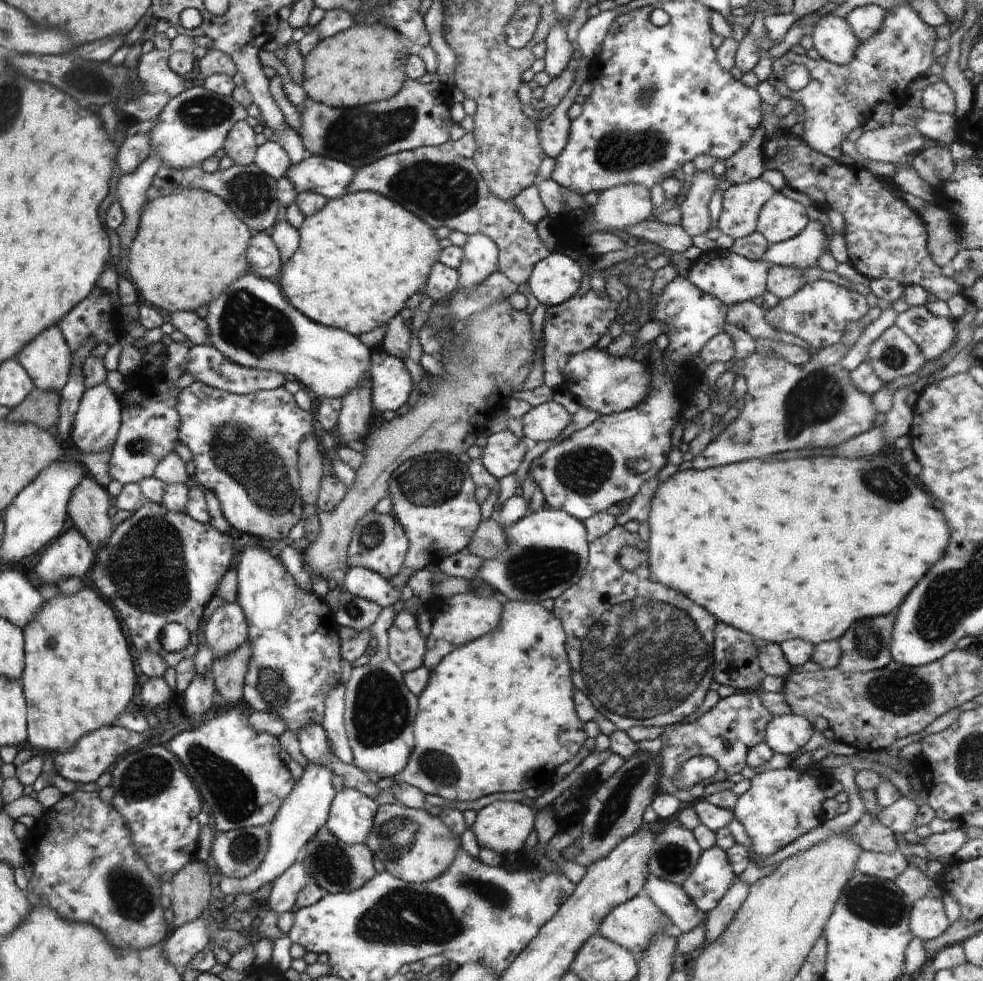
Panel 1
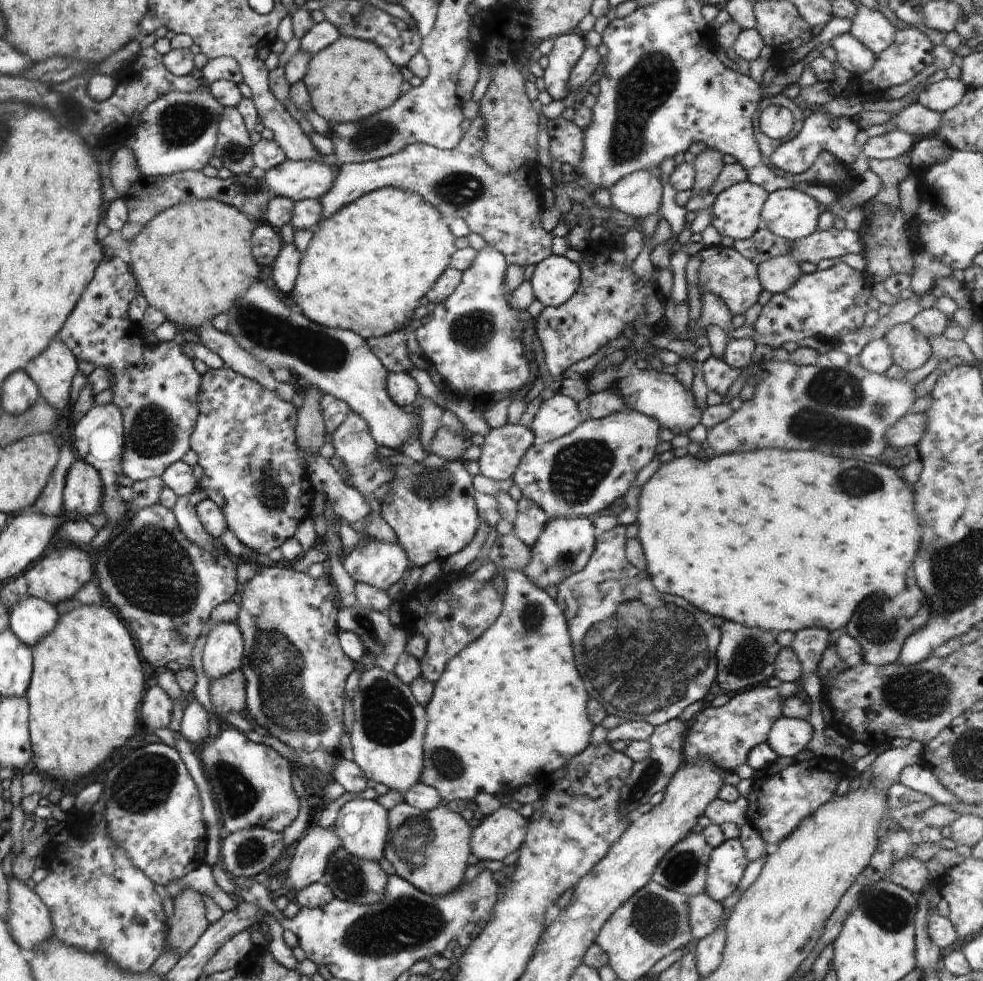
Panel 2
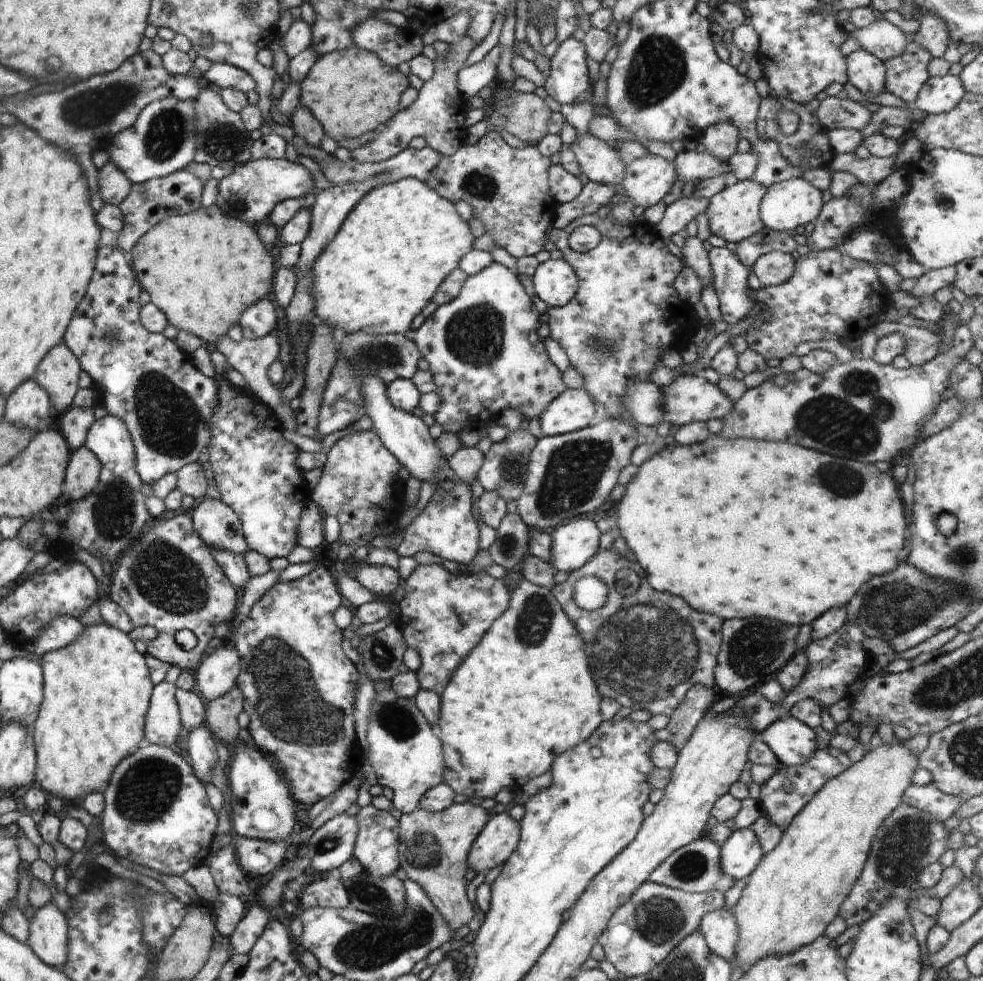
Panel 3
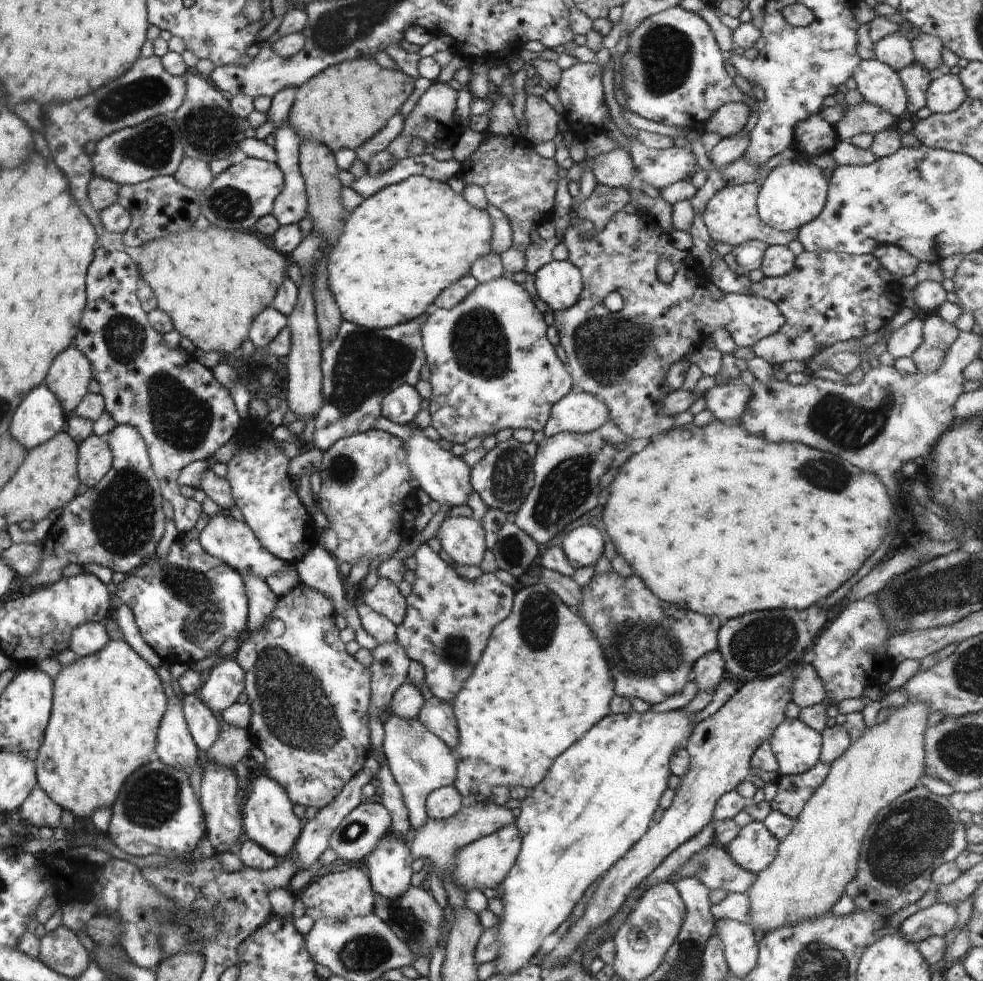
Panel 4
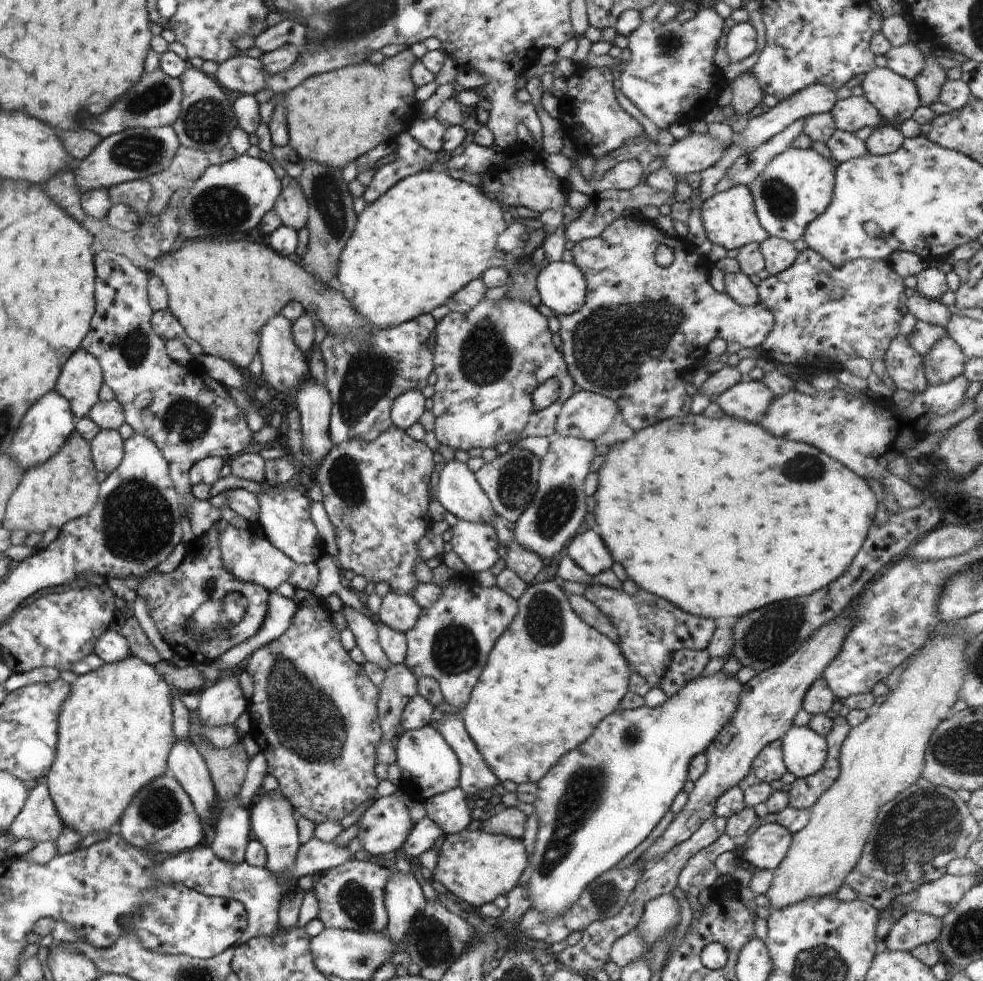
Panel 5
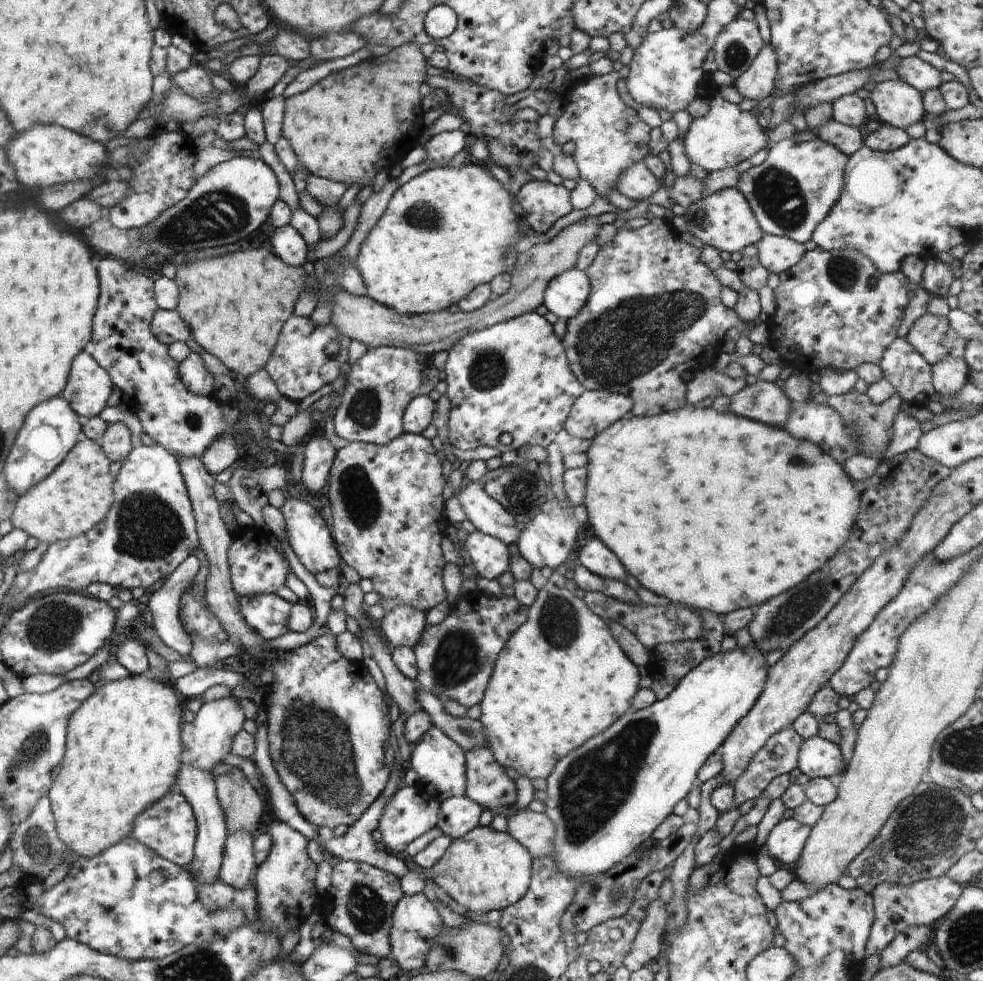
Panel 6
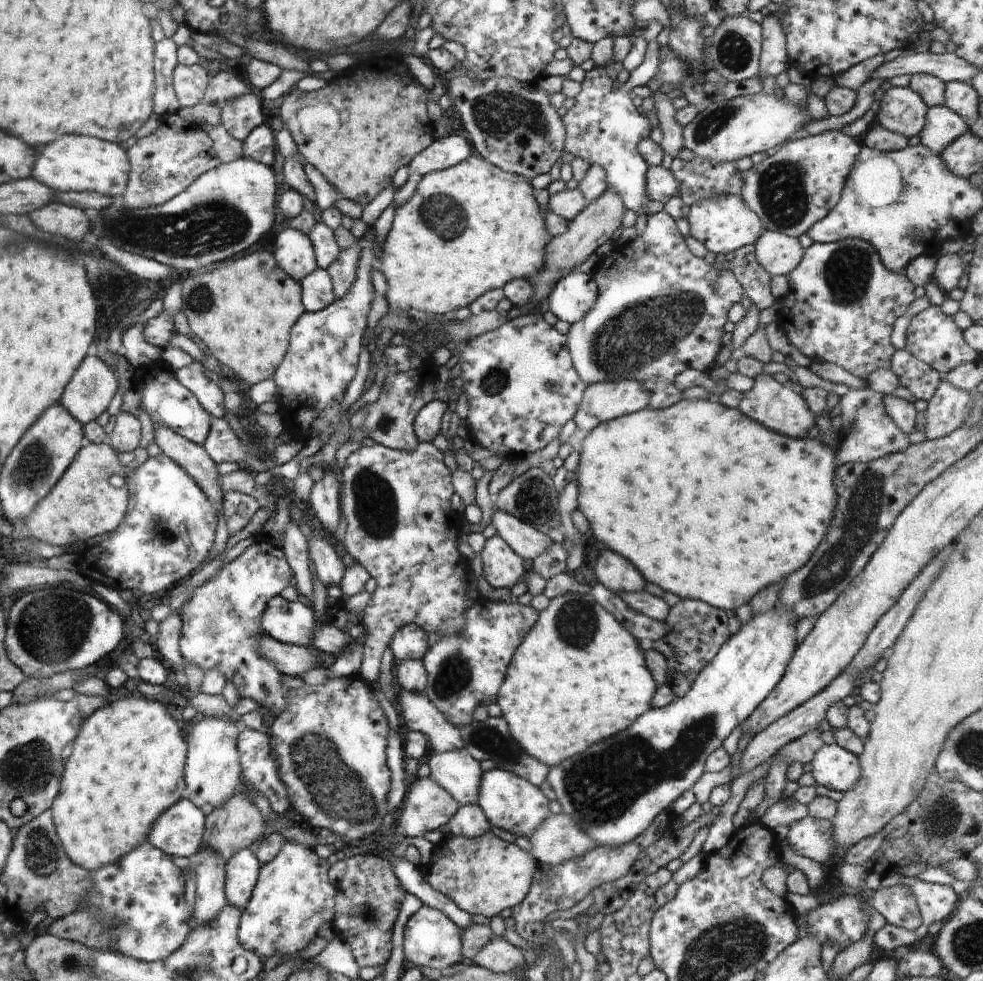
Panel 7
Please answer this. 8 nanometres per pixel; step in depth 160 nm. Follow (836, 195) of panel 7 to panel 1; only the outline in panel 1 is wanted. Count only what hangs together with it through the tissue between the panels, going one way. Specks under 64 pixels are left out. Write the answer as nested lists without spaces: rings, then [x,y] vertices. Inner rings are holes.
[[[776,191],[761,208],[756,231],[761,232],[768,242],[779,243],[800,234],[808,223],[804,203]]]

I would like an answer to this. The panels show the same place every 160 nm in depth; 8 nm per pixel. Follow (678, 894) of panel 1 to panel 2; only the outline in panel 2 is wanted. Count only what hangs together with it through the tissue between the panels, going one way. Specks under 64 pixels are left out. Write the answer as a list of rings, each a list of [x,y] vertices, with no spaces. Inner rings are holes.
[[[710,896],[689,897],[689,923],[694,939],[702,940],[725,924],[725,910]]]

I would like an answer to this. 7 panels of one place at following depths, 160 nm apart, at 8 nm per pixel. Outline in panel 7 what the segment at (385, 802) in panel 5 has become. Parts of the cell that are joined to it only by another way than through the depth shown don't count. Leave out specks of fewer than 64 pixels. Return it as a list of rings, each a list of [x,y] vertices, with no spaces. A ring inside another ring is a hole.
[[[418,779],[410,787],[406,804],[402,804],[397,815],[398,828],[405,832],[404,837],[423,836],[425,832],[446,826],[460,807],[434,779]]]

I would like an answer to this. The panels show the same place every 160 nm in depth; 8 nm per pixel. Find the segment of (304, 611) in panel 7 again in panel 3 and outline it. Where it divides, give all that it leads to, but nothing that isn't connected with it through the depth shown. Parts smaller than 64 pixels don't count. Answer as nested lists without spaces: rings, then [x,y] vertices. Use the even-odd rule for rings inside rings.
[[[190,508],[185,513],[168,514],[163,519],[156,518],[151,528],[114,564],[114,580],[107,597],[124,609],[132,621],[133,628],[156,628],[156,637],[144,642],[146,654],[171,666],[180,666],[185,671],[194,671],[197,668],[206,654],[208,643],[215,636],[215,628],[219,624],[231,622],[241,602],[241,592],[228,580],[218,561],[214,560],[213,552],[194,530],[192,510],[193,508]],[[183,628],[190,630],[197,638],[198,644],[192,650],[184,650],[174,639],[176,632]]]

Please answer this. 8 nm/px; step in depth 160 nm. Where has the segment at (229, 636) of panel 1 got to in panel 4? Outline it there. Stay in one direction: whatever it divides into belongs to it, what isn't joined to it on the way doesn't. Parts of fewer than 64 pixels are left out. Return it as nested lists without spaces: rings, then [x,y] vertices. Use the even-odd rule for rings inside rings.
[[[232,660],[218,663],[215,667],[212,667],[208,674],[204,676],[204,683],[198,690],[197,695],[200,696],[202,702],[216,715],[220,715],[222,711],[230,708],[236,699],[245,690],[245,672],[242,667]]]

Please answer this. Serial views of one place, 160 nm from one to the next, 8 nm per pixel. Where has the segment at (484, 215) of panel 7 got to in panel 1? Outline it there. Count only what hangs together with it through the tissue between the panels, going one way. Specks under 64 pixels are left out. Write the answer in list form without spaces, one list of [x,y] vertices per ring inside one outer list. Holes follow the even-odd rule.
[[[366,191],[346,193],[336,199],[329,199],[320,212],[309,217],[304,217],[304,222],[298,232],[298,250],[292,255],[292,258],[290,258],[288,262],[282,265],[278,276],[283,295],[296,310],[299,310],[310,320],[329,327],[347,330],[351,335],[356,335],[357,337],[379,326],[384,327],[391,318],[400,314],[400,311],[406,306],[406,301],[413,294],[418,293],[418,290],[427,283],[430,271],[432,271],[433,266],[439,262],[438,255],[441,254],[442,250],[440,248],[440,239],[438,239],[438,236],[434,233],[435,229],[429,224],[426,224],[426,221],[417,217],[401,204],[394,202],[390,197]]]

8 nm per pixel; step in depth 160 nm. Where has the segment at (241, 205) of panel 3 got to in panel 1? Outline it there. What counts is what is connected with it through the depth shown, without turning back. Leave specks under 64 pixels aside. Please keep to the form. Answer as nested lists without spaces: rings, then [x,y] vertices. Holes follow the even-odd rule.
[[[308,154],[300,163],[290,165],[285,176],[297,193],[315,192],[329,200],[346,193],[346,187],[351,184],[354,173],[355,168],[348,163]]]

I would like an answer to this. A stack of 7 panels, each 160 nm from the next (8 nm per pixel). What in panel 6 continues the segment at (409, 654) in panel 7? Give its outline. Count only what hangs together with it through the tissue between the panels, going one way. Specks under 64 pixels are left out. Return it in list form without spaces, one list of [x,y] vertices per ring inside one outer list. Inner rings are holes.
[[[396,607],[385,614],[378,628],[390,648],[413,649],[427,625],[426,615],[414,607]]]

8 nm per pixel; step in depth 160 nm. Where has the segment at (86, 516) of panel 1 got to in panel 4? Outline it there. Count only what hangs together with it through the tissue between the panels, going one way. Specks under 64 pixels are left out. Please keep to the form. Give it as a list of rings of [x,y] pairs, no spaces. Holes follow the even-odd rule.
[[[92,433],[79,447],[79,479],[92,488],[112,468],[114,457],[109,442]]]

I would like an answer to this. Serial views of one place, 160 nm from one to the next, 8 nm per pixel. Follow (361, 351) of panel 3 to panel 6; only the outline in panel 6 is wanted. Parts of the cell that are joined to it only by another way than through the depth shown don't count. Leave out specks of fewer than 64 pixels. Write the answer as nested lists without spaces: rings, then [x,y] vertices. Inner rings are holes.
[[[376,347],[364,354],[358,364],[346,367],[342,404],[334,413],[334,430],[340,438],[375,445],[385,445],[405,432],[403,414],[410,401],[428,395],[439,382],[433,355],[423,355],[411,348]]]

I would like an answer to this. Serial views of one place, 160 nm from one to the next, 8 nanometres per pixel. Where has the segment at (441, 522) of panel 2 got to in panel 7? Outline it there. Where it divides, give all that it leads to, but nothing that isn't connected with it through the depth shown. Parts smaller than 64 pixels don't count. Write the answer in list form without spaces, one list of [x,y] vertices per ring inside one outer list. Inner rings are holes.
[[[500,536],[485,542],[481,552],[485,579],[494,588],[512,588],[528,572],[524,559]]]

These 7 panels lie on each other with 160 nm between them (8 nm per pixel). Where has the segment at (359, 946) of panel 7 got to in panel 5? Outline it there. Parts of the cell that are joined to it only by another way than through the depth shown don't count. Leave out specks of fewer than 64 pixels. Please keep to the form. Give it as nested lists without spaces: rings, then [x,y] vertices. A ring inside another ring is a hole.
[[[350,858],[340,866],[328,869],[315,877],[312,890],[319,902],[318,919],[325,928],[365,933],[386,932],[388,917],[384,893],[386,883],[394,871],[370,861]]]

